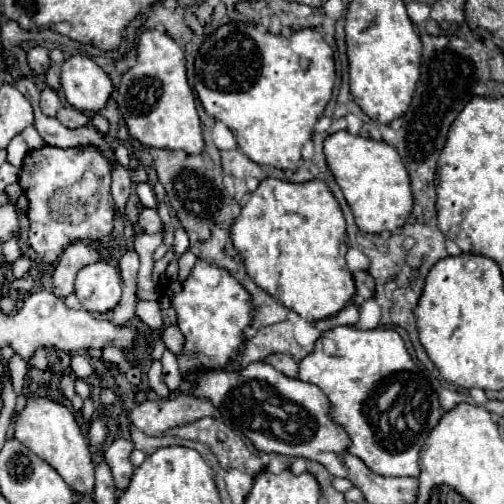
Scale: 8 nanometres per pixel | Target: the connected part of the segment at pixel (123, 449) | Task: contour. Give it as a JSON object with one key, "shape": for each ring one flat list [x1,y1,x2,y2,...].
{"shape":[[127,439,111,441,103,451,103,461,109,465,117,489,125,489,133,475,133,465,129,461,131,451,133,451,133,443]]}

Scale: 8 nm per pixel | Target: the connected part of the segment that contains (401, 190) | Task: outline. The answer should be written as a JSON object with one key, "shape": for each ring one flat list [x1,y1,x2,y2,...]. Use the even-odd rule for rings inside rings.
{"shape":[[337,131,325,139,323,151,327,165,337,185,341,187,353,211,355,223,361,231,365,233,395,231,405,223,409,211,413,209,409,175,405,171,405,165,401,163,401,157,389,143,353,135,349,131]]}

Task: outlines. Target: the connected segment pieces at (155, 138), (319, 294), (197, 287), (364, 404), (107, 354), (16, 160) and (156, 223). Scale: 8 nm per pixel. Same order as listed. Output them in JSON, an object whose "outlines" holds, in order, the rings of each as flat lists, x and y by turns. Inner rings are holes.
{"outlines":[[[147,29,139,35,137,61,121,77,117,89,113,89,129,135,149,147,181,149,185,153,197,153,203,147,201,123,195,109,195,97,187,83,183,49,157,29]],[[271,177,263,179,259,187,249,193,239,217,231,223,231,241,239,251,253,283,307,321,335,315,341,307,345,307,345,303,351,301,355,293,353,275,345,267,345,219,333,193,319,179,305,183,289,183]],[[197,259,189,277,181,283,181,289,171,295,171,305,177,315,177,327,183,333,183,351,177,355,179,371,183,379,189,373,205,369,225,369,245,343,245,329,251,327,255,309,251,295,243,285,227,271]],[[339,325,323,333,329,337,337,351,327,355,321,347,321,339,315,341,315,347,299,363,299,379,311,385,317,385,329,399,329,419,335,425,341,425,349,435,347,451,359,457,373,473,383,477,417,477,417,455,429,435,429,431,441,419,441,405,437,393,427,381,427,377,417,369,411,355,405,349,401,335,395,329,359,329,353,325]],[[109,345,109,347,105,347,105,349,103,349,101,361,119,365,119,373,125,373,125,371,129,369,129,363,125,361,125,357,123,357,123,351,121,351,119,347,113,347,113,345]],[[15,135,15,137,11,139,11,143,7,145,7,163,15,165,15,167,21,167,23,157,27,155,27,151,29,151,29,147,27,147,27,143,23,141,23,137,21,137,21,135]],[[143,207,143,209,141,209,137,223,139,223,139,227,141,227,145,233,157,233,157,231,161,231,161,227,163,227,157,209,149,209,149,207]]]}

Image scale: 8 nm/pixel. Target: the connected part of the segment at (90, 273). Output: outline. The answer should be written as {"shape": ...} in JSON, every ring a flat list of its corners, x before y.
{"shape":[[97,261,83,267,75,279,75,295,83,309,103,313,113,309,121,299,121,279,117,267]]}

